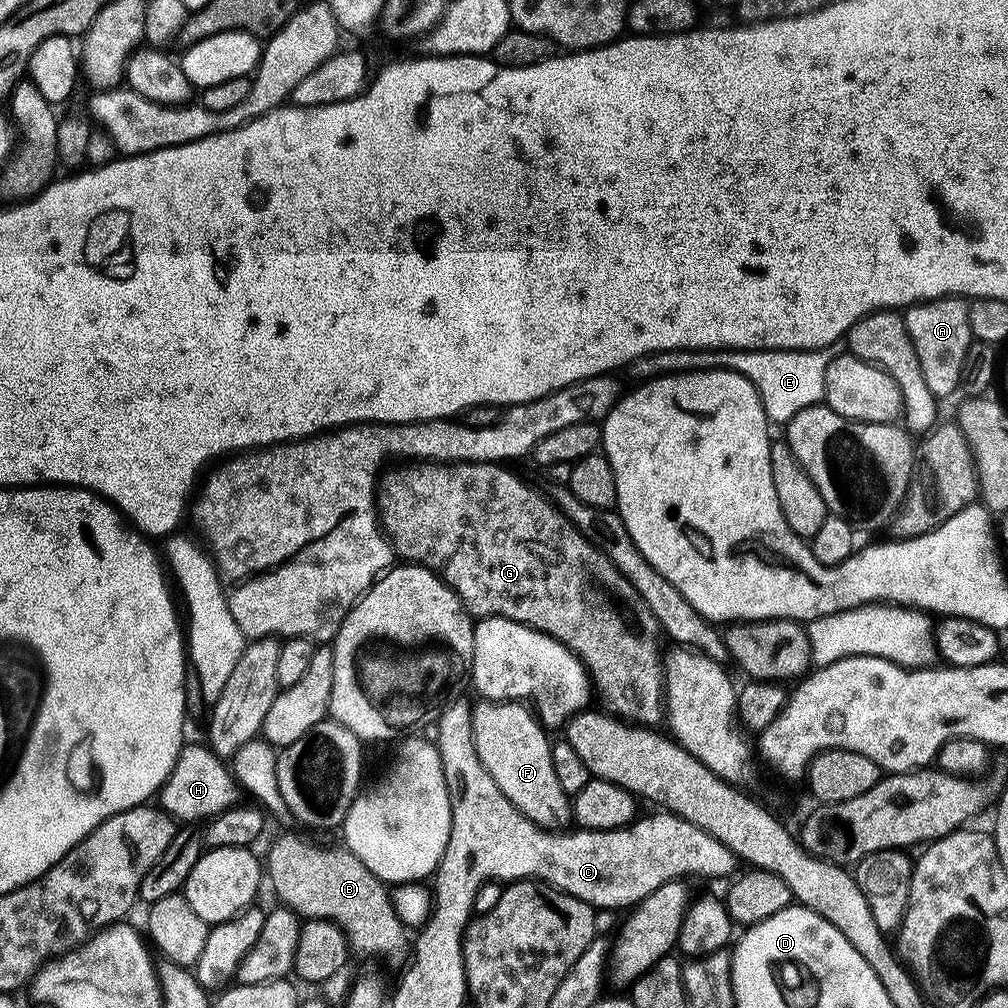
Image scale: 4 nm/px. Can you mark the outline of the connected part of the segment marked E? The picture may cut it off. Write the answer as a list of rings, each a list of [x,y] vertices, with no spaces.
[[[706,348],[704,350],[674,350],[673,352],[652,352],[647,356],[650,364],[648,376],[674,376],[677,372],[715,372],[727,370],[742,374],[758,390],[762,398],[762,406],[766,410],[769,421],[773,425],[787,426],[792,419],[802,410],[814,408],[825,403],[824,391],[826,390],[826,374],[830,370],[834,359],[831,351],[822,352],[733,352],[718,348]]]

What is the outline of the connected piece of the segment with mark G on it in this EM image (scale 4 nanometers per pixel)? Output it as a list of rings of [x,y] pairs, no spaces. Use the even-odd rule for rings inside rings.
[[[420,462],[415,466],[407,467],[410,468],[406,472],[400,472],[388,485],[385,483],[383,485],[382,491],[378,496],[378,508],[382,513],[382,528],[386,533],[388,539],[391,541],[391,546],[395,555],[399,557],[401,561],[407,562],[412,566],[423,566],[426,568],[431,568],[433,572],[437,574],[442,574],[442,579],[449,588],[453,588],[456,591],[456,596],[464,604],[464,608],[468,611],[469,616],[473,618],[485,618],[485,617],[500,617],[502,619],[509,620],[510,622],[524,624],[526,627],[530,627],[538,632],[544,632],[549,636],[550,639],[556,639],[558,643],[561,643],[562,646],[568,647],[570,651],[577,656],[578,659],[585,666],[585,670],[591,676],[592,687],[594,689],[595,695],[600,698],[601,702],[605,704],[603,707],[607,709],[612,716],[619,718],[625,722],[631,722],[636,726],[656,726],[656,723],[663,721],[666,716],[666,660],[662,655],[660,657],[660,640],[662,641],[662,629],[660,623],[654,618],[654,614],[646,606],[646,602],[642,602],[642,598],[638,594],[638,590],[634,590],[634,586],[630,586],[630,582],[626,582],[626,578],[618,570],[618,566],[614,566],[614,562],[610,562],[610,558],[606,558],[606,554],[602,554],[593,546],[590,541],[583,536],[580,531],[571,524],[568,520],[568,517],[556,507],[555,503],[551,499],[544,500],[544,496],[540,492],[535,492],[530,485],[527,484],[524,480],[519,480],[512,472],[508,471],[505,467],[502,467],[498,464],[434,464],[431,462]]]

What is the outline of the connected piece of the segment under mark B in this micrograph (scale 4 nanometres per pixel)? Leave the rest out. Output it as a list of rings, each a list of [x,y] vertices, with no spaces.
[[[280,836],[272,844],[272,849],[266,856],[266,880],[276,891],[279,903],[285,908],[295,912],[305,921],[329,920],[344,931],[345,938],[353,953],[361,952],[364,956],[392,956],[400,952],[404,947],[409,947],[410,940],[404,937],[406,927],[396,913],[393,904],[393,893],[389,885],[378,879],[353,852],[347,847],[323,848],[320,844],[311,844],[300,836]]]

